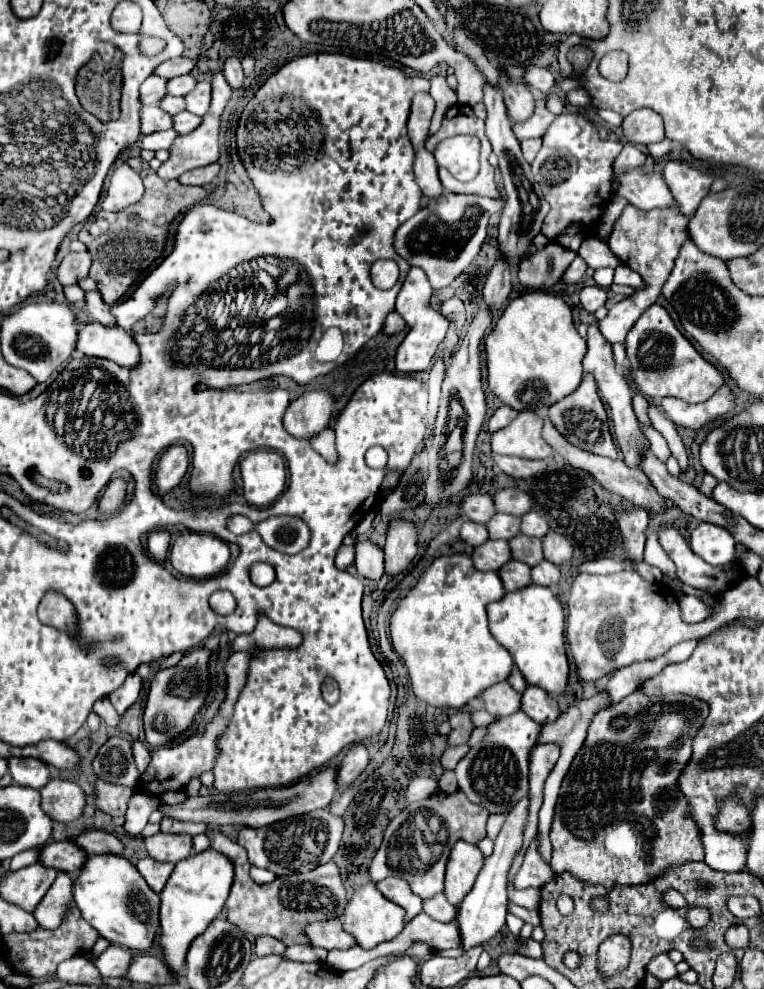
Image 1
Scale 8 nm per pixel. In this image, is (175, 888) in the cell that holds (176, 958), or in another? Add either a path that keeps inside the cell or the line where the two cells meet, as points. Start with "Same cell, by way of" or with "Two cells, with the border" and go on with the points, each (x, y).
Same cell, by way of (176, 923)

